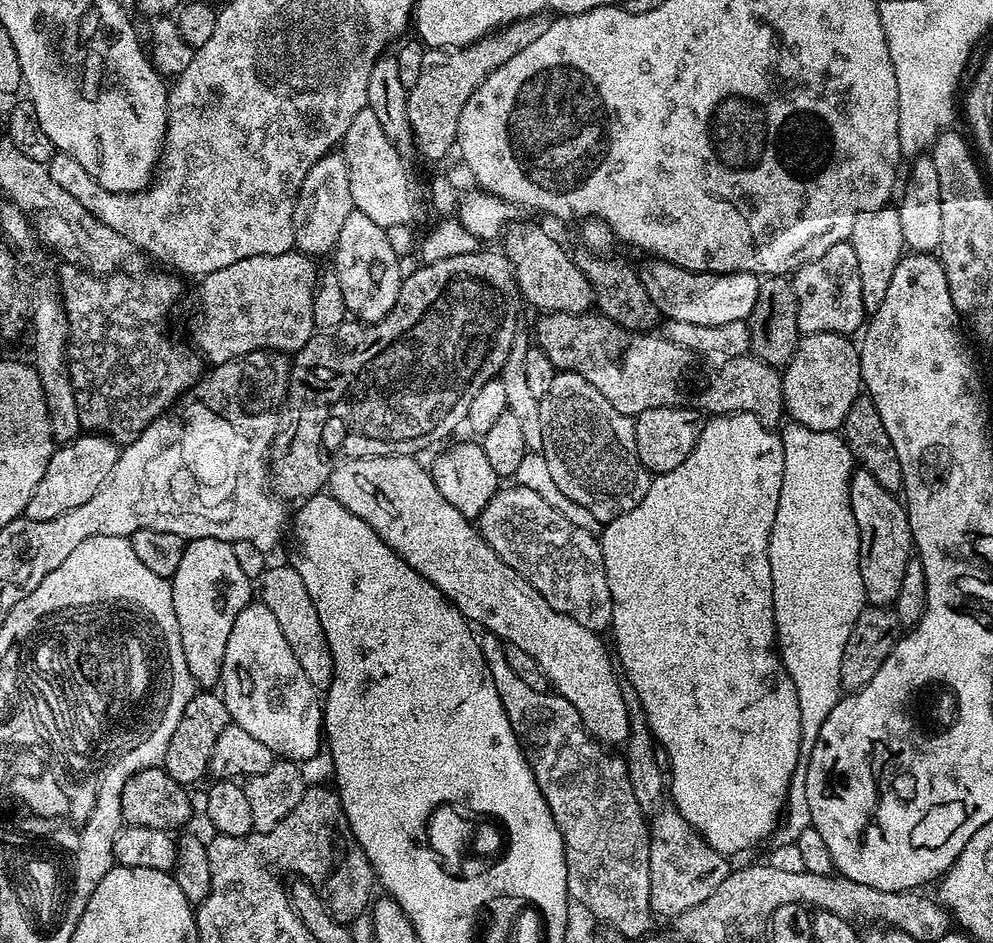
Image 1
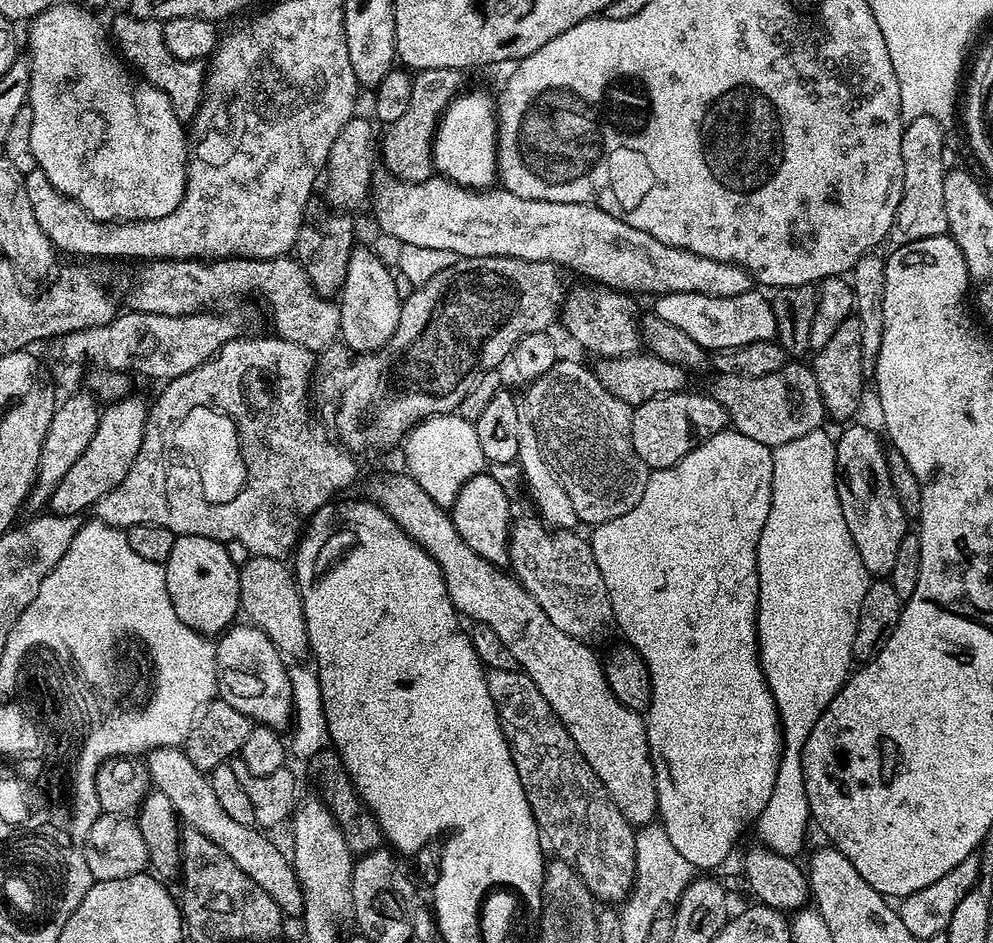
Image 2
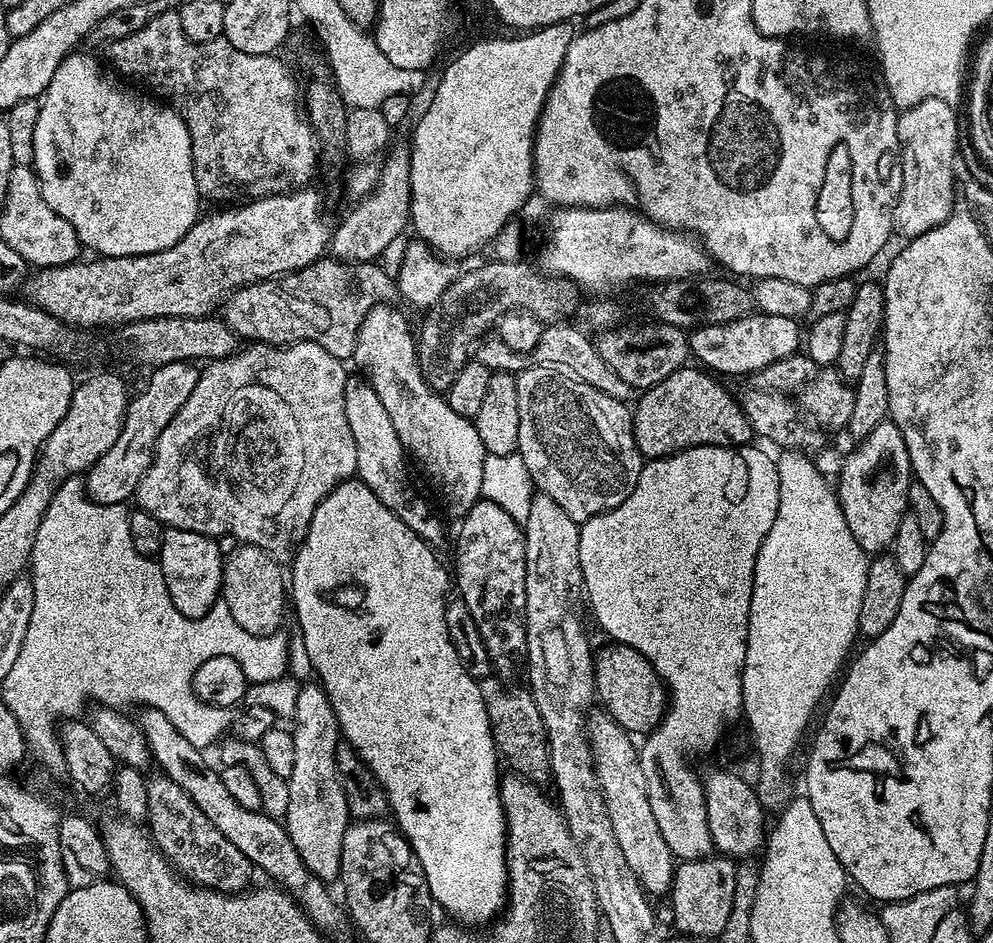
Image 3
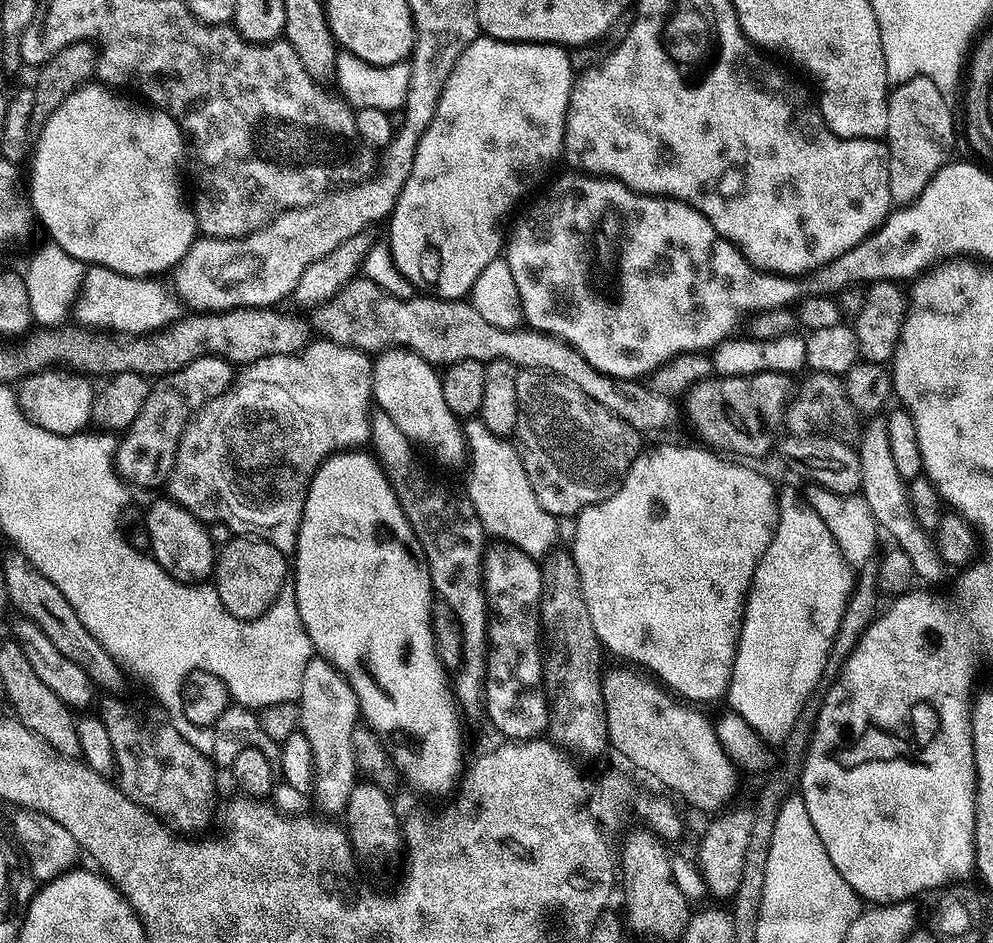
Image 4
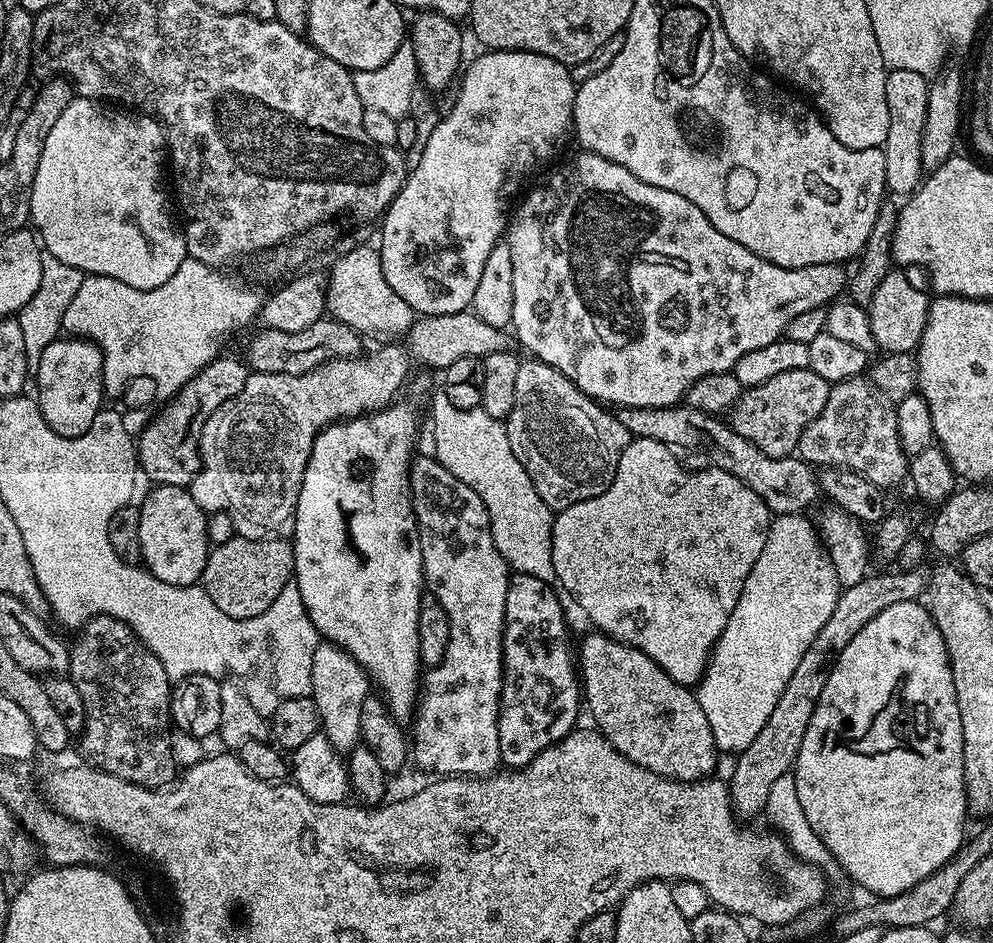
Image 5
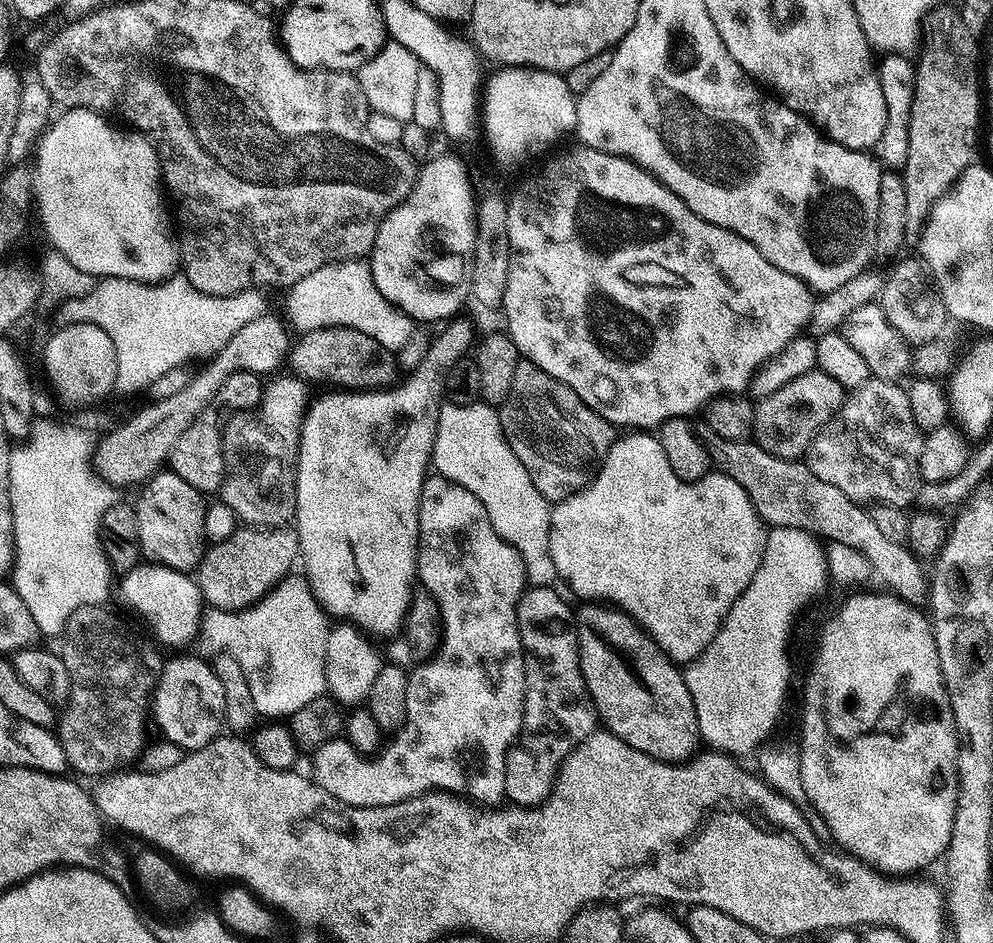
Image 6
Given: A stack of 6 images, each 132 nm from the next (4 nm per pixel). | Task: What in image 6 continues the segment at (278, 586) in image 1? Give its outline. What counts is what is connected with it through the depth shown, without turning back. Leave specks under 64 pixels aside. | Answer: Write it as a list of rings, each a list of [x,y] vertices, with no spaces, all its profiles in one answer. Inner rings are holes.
[[[255,526],[237,527],[226,542],[211,545],[200,560],[199,568],[195,569],[194,579],[200,588],[203,601],[215,611],[239,612],[244,608],[259,603],[269,592],[275,589],[293,571],[292,563],[297,563],[300,556],[300,539],[295,527],[258,528]]]

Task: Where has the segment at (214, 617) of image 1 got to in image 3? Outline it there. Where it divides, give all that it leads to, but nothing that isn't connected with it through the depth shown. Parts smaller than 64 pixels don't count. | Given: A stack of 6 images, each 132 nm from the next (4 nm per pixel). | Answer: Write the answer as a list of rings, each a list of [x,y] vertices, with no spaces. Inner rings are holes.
[[[165,528],[158,563],[170,598],[182,614],[198,619],[221,599],[225,559],[213,537],[203,536],[194,530]]]

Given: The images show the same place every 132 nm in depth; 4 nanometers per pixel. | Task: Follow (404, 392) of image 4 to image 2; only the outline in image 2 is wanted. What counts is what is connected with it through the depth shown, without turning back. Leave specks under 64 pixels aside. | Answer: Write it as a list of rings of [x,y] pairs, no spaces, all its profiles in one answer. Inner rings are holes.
[[[360,246],[353,251],[350,270],[346,270],[346,282],[338,297],[338,303],[343,343],[357,353],[377,352],[388,345],[398,326],[402,291],[396,285],[391,270],[370,249]],[[458,414],[423,420],[404,437],[403,448],[407,475],[418,482],[418,486],[422,486],[422,490],[426,490],[426,494],[430,494],[430,498],[434,498],[434,502],[438,502],[438,506],[445,510],[451,509],[456,503],[462,486],[466,486],[470,478],[481,475],[486,468],[475,423],[464,420]]]

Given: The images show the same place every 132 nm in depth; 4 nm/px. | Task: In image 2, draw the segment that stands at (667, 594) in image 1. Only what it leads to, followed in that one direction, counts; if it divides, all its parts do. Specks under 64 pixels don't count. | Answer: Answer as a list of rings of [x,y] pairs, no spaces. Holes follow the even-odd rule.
[[[725,430],[714,434],[710,439],[705,440],[694,450],[690,450],[690,454],[686,454],[686,458],[682,458],[674,466],[669,468],[657,468],[649,471],[648,481],[646,482],[646,490],[642,490],[642,498],[638,502],[638,506],[634,506],[634,510],[630,510],[626,514],[622,514],[618,518],[614,518],[605,524],[595,525],[591,529],[590,543],[592,545],[592,553],[594,554],[594,562],[598,562],[598,568],[602,572],[602,579],[606,584],[606,590],[609,591],[610,605],[613,607],[615,618],[615,627],[618,632],[625,636],[623,638],[629,645],[636,648],[641,658],[645,660],[645,664],[649,670],[649,680],[652,683],[651,703],[646,711],[646,727],[648,730],[648,752],[652,756],[652,765],[654,766],[654,774],[656,775],[656,807],[658,809],[659,823],[663,824],[666,834],[670,834],[670,842],[674,846],[674,850],[678,850],[678,854],[682,854],[682,858],[686,858],[686,862],[690,862],[693,869],[700,868],[716,868],[728,855],[732,852],[732,847],[736,844],[736,839],[744,832],[744,827],[751,825],[760,819],[762,810],[766,810],[766,802],[770,802],[770,794],[774,790],[774,778],[778,774],[778,766],[780,765],[780,753],[782,751],[782,741],[780,739],[780,715],[776,709],[776,703],[772,697],[770,686],[764,677],[764,671],[760,665],[760,645],[756,643],[756,607],[758,606],[758,570],[756,569],[756,551],[758,550],[758,538],[762,534],[762,526],[766,526],[766,514],[770,514],[770,498],[772,497],[772,483],[774,482],[774,462],[772,461],[772,449],[762,446],[762,442],[754,442],[754,438],[746,438],[746,434],[735,430]]]

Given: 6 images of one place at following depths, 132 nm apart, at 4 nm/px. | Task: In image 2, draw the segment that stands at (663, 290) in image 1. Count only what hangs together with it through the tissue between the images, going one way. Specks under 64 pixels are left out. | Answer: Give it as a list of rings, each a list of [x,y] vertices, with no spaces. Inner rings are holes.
[[[760,290],[746,294],[734,294],[734,298],[711,296],[710,294],[666,292],[655,297],[654,315],[670,326],[678,326],[698,346],[709,353],[727,352],[730,348],[741,348],[750,342],[776,339],[776,323],[772,301]]]

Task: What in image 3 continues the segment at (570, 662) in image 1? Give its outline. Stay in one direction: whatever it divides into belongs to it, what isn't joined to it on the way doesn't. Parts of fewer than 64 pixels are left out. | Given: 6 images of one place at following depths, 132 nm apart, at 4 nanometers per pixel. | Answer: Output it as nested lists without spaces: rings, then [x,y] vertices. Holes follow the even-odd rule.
[[[604,710],[589,715],[587,729],[596,777],[622,855],[649,897],[664,896],[672,887],[674,857],[670,846],[666,846],[666,838],[662,838],[662,830],[658,830],[654,810],[650,810],[650,794],[646,790],[646,774],[642,774],[637,741]]]

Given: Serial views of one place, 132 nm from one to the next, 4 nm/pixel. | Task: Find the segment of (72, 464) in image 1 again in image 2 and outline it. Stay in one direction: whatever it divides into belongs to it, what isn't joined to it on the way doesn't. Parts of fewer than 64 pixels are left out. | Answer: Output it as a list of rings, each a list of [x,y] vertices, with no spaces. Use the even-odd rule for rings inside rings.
[[[129,394],[121,400],[113,400],[101,411],[100,425],[90,440],[90,446],[82,450],[78,462],[66,470],[62,482],[58,482],[58,490],[52,495],[51,511],[57,516],[79,517],[80,512],[91,509],[110,490],[114,490],[130,474],[130,466],[134,466],[134,458],[138,458],[138,450],[142,450],[142,438],[146,434],[149,401]]]

